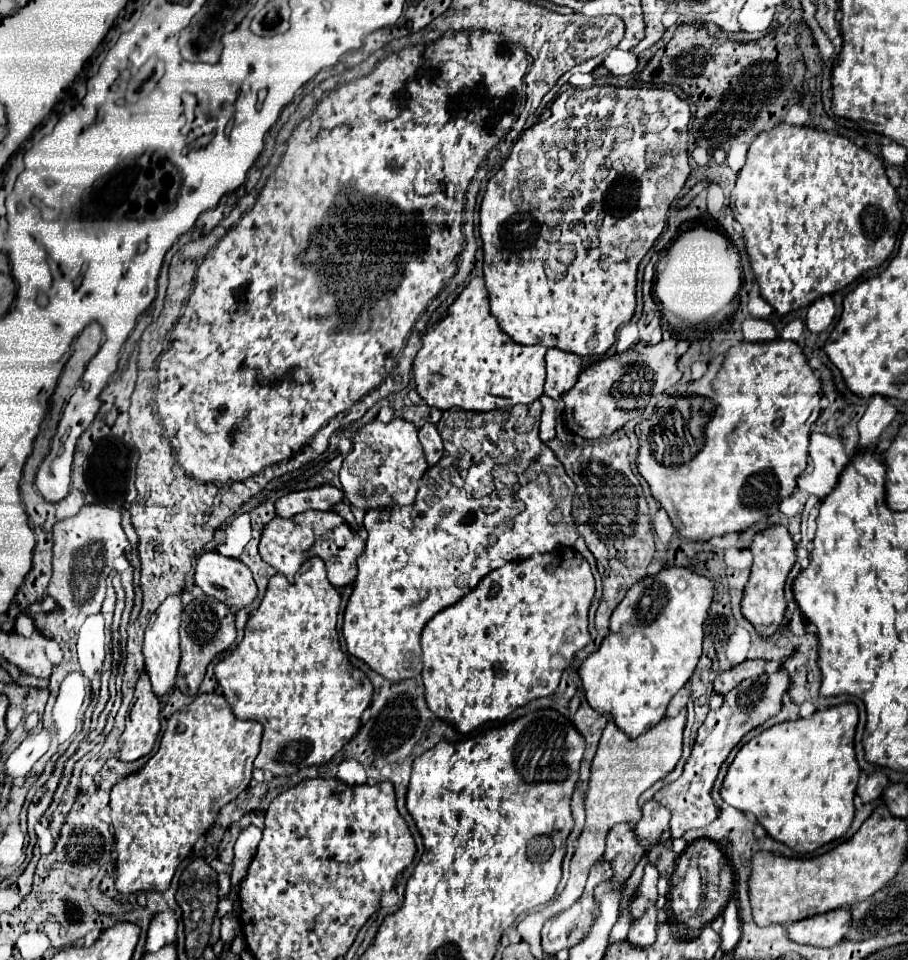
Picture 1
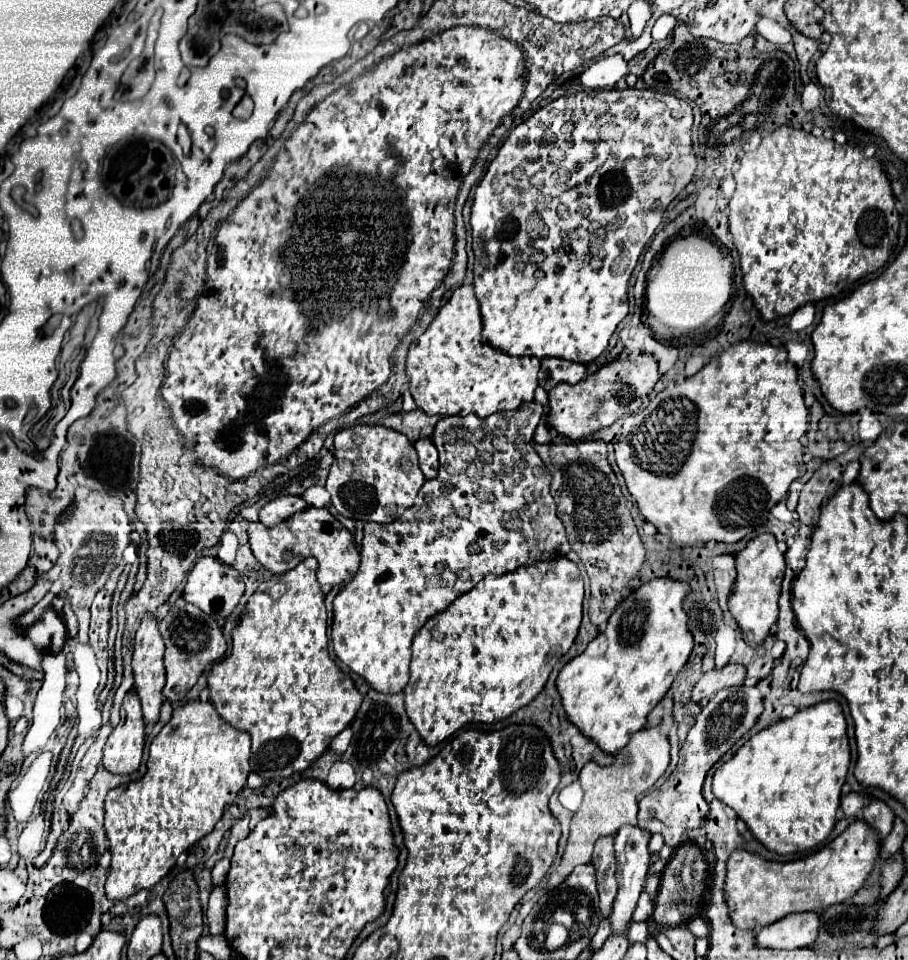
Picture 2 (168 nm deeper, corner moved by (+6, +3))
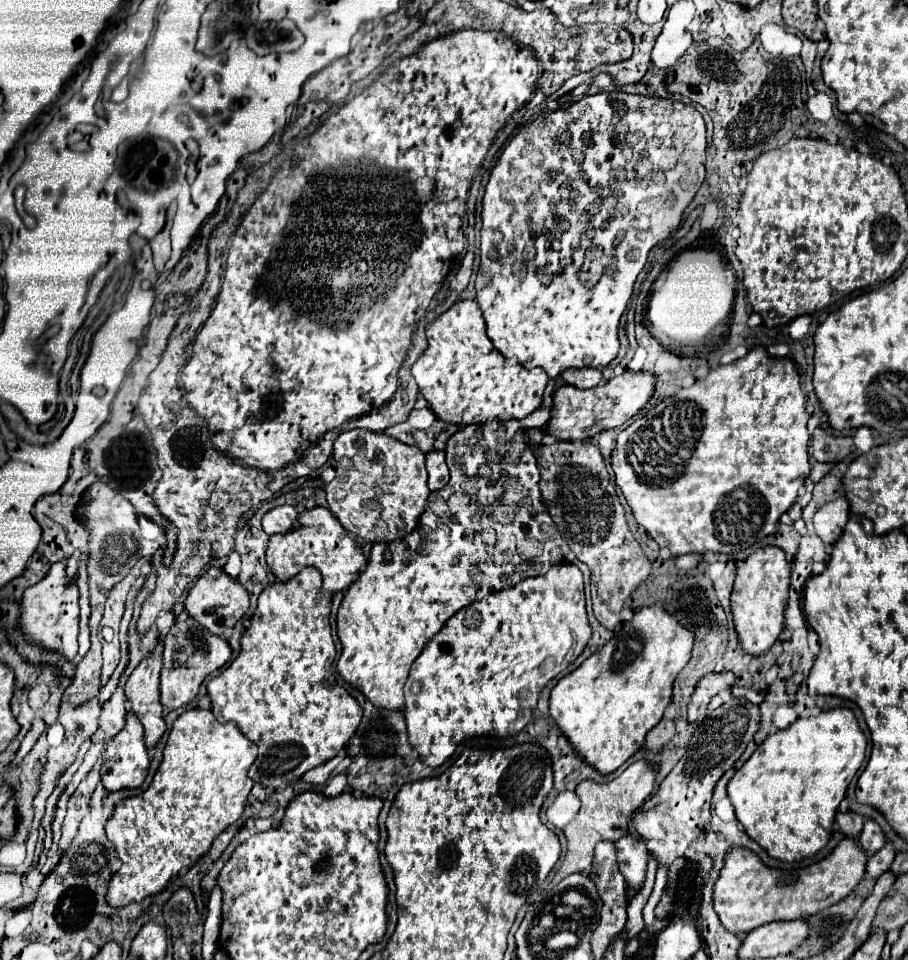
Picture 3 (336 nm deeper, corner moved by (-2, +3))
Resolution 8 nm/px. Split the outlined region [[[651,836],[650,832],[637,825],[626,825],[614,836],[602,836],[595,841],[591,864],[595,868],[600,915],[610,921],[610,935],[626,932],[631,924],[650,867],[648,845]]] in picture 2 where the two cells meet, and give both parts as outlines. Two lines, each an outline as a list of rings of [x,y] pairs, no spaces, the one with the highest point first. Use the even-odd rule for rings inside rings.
[[[626,825],[614,834],[614,854],[616,858],[617,894],[608,920],[610,921],[610,935],[618,935],[627,931],[631,924],[631,917],[639,896],[646,884],[646,876],[650,867],[650,852],[648,845],[651,833],[639,828],[637,825]]]
[[[602,836],[595,841],[591,864],[595,868],[598,907],[602,919],[608,919],[617,894],[614,836]]]

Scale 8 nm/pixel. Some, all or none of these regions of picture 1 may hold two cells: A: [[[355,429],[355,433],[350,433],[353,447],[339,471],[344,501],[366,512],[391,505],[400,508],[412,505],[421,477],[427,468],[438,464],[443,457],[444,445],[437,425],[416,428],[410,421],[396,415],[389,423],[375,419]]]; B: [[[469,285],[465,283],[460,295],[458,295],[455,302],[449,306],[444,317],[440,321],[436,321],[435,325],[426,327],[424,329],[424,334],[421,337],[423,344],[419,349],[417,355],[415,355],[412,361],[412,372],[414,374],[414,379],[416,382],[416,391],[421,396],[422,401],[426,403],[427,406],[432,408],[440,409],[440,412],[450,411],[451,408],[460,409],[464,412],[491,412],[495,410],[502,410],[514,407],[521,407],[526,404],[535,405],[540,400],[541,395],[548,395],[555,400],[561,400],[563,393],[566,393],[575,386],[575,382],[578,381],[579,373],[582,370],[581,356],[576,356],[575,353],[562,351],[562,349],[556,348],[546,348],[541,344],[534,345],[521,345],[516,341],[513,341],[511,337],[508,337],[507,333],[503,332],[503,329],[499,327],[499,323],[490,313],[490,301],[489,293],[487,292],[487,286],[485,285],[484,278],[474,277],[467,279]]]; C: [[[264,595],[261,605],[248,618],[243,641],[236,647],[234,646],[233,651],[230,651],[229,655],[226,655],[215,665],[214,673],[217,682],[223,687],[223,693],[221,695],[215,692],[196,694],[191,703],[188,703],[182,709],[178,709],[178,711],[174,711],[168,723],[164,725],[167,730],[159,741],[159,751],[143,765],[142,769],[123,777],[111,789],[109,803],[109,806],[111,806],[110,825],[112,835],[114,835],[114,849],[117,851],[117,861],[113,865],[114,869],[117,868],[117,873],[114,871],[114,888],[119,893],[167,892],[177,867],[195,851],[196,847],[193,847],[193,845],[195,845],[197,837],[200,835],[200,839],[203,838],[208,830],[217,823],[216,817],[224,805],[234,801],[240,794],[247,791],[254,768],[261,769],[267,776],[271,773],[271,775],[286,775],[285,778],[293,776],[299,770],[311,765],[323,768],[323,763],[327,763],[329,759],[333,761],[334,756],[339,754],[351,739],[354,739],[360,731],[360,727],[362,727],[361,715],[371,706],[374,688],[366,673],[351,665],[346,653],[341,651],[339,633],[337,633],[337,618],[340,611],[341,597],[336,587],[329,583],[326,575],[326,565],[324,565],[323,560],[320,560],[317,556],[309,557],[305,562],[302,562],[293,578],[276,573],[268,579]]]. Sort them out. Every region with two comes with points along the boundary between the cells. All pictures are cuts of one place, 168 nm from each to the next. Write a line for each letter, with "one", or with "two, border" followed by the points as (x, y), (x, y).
A: two, border (418, 428), (417, 438), (429, 466)
B: two, border (548, 348), (544, 355), (544, 394)
C: two, border (222, 694), (236, 716), (256, 720), (263, 729), (259, 749), (253, 760), (254, 767)

